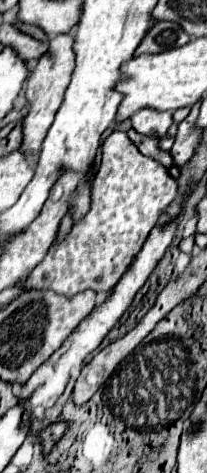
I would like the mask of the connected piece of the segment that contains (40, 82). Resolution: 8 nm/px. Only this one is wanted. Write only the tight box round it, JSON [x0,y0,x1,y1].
[22,31,76,153]

